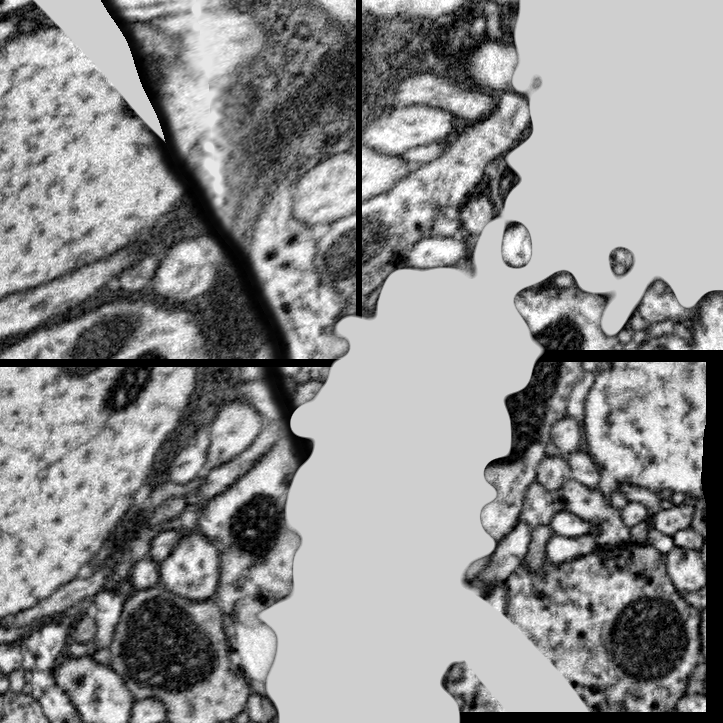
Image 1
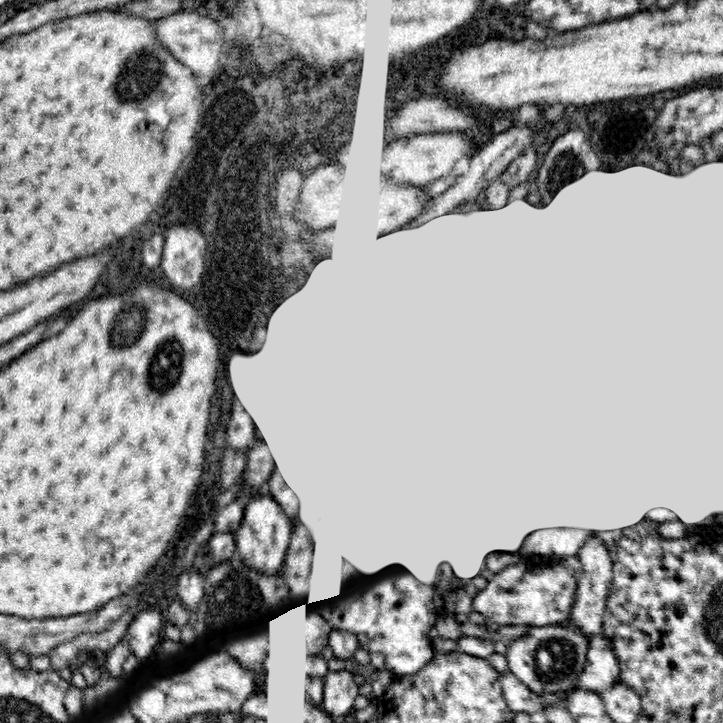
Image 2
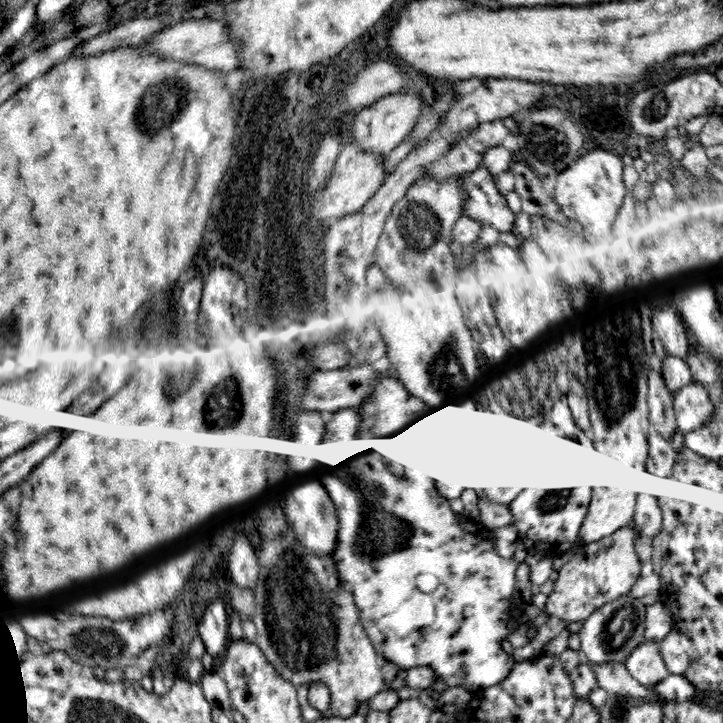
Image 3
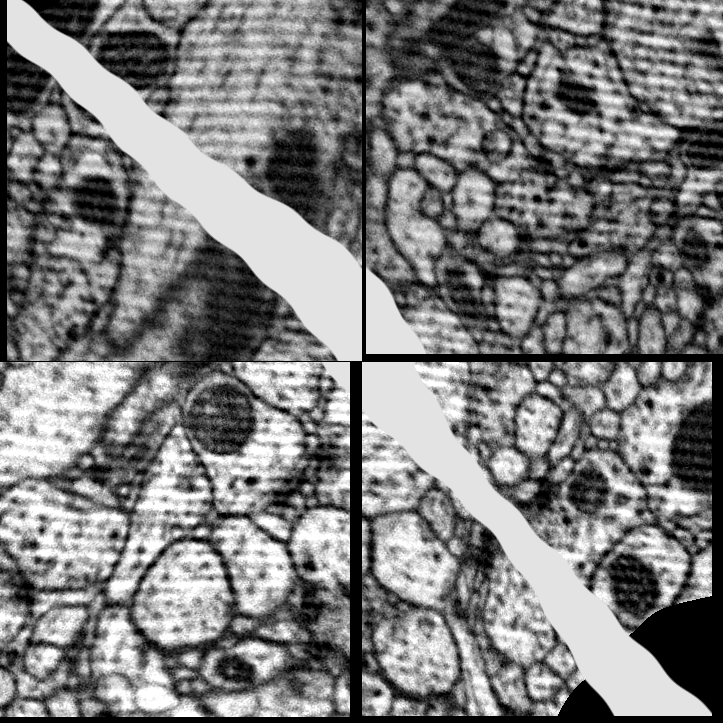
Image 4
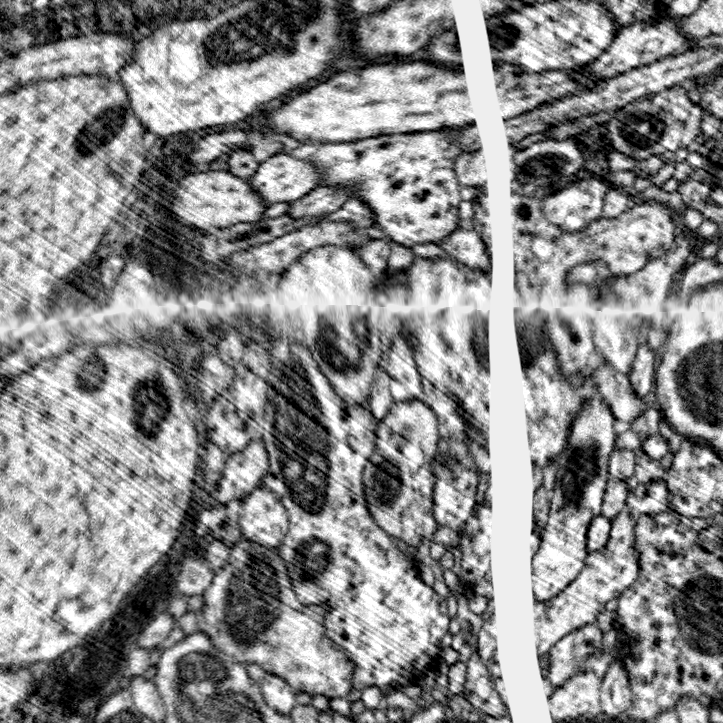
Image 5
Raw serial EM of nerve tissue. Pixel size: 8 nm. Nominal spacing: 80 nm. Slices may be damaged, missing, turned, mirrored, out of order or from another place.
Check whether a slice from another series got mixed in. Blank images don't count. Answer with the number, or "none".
4

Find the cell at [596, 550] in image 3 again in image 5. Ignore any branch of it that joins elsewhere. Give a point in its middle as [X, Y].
[608, 573]

